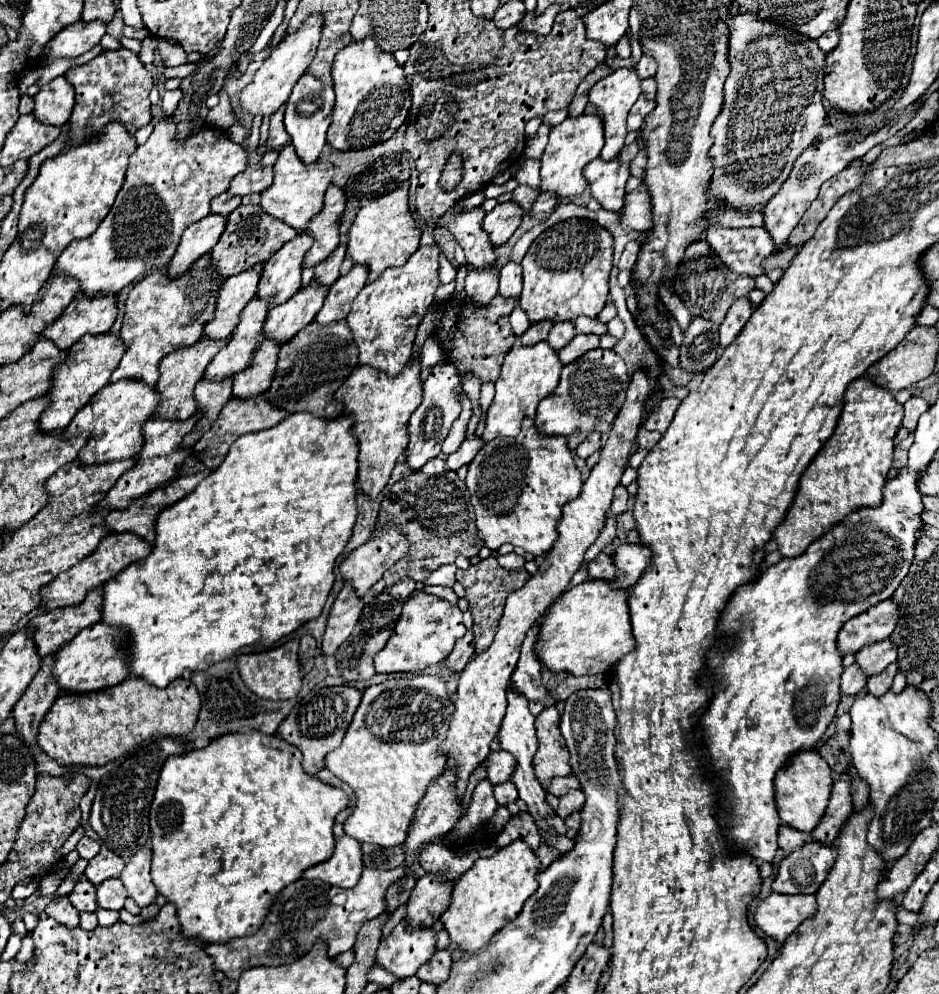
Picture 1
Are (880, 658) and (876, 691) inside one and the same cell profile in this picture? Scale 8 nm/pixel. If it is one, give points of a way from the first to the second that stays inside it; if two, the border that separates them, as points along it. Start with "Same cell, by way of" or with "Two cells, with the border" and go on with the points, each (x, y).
Two cells, with the border (868, 678), (878, 675), (891, 663), (897, 662)

